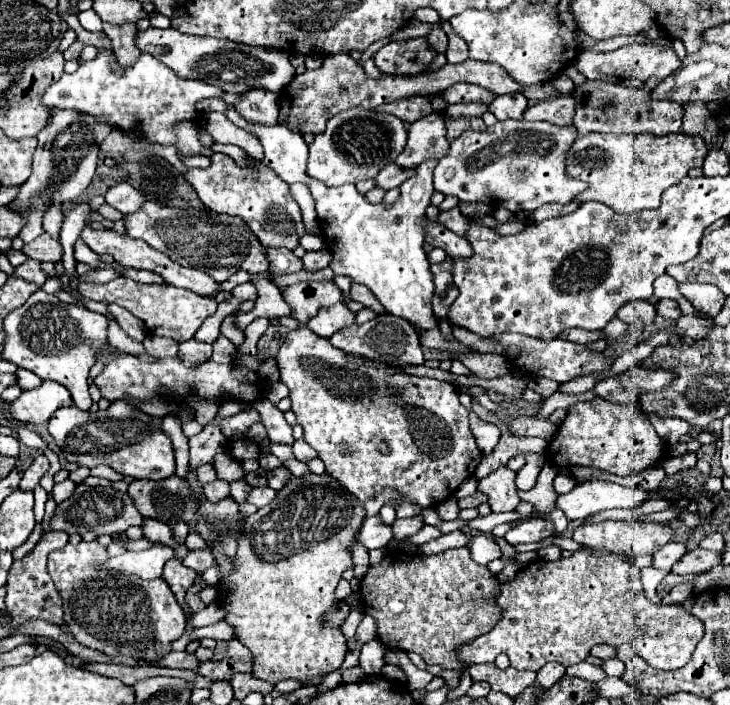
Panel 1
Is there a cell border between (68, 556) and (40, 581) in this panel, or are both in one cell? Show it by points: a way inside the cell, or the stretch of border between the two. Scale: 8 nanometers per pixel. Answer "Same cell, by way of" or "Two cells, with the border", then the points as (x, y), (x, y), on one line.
Two cells, with the border (63, 622), (62, 597), (58, 594), (52, 578), (48, 574), (47, 557), (50, 555), (50, 552), (62, 549), (66, 544), (69, 544)

